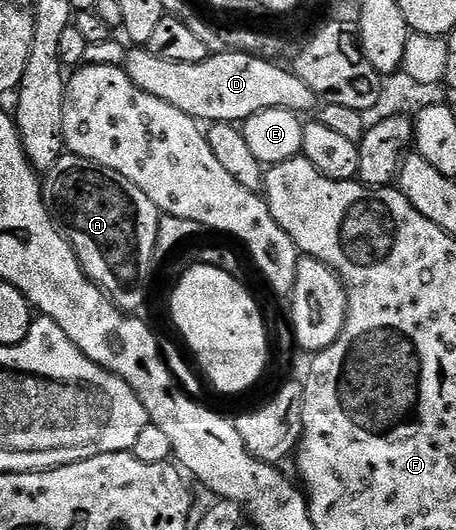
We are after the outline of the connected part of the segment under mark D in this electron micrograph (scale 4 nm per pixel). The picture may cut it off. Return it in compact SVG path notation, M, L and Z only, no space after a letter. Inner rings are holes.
M135 46L126 53L125 67L129 78L143 92L177 106L194 120L211 124L233 124L249 119L261 110L289 110L306 114L317 104L317 97L290 67L282 68L274 59L232 51L216 56L207 55L201 62L169 62L157 58L146 47Z

